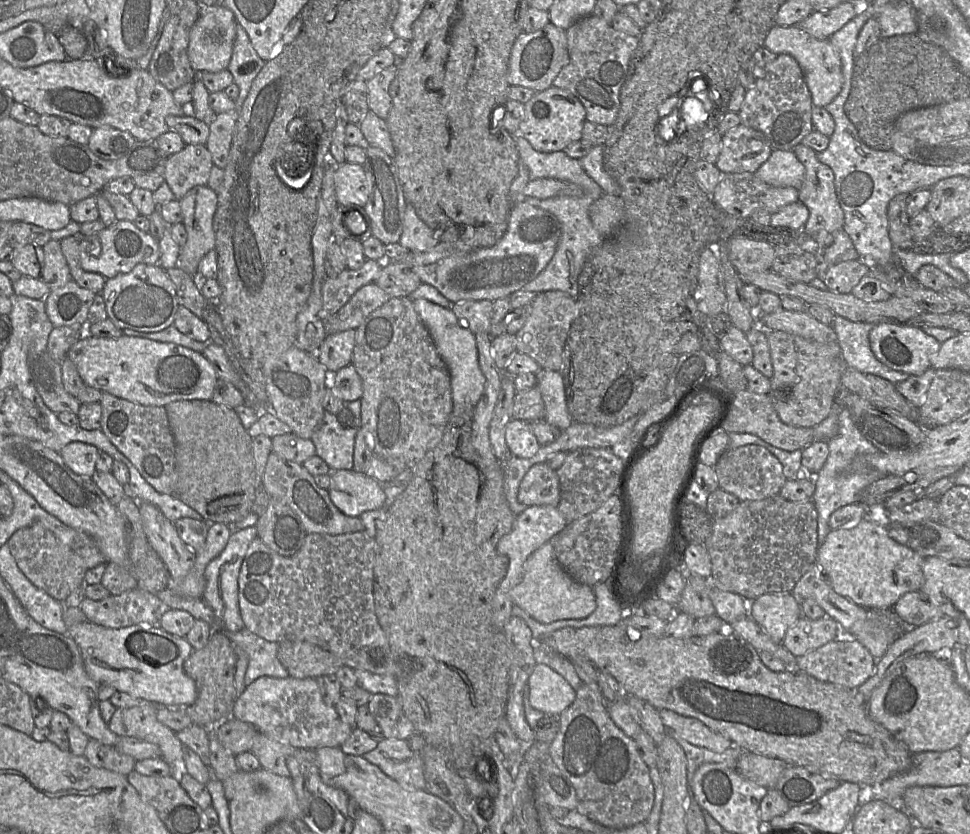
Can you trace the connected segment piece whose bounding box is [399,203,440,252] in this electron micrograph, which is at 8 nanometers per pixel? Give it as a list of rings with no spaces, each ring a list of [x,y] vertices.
[[[408,203],[399,244],[408,252],[425,252],[431,250],[439,242],[438,234],[422,221],[414,207]]]

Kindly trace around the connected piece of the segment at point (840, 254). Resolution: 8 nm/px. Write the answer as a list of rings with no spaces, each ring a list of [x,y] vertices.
[[[839,229],[833,234],[833,242],[825,247],[818,255],[818,274],[822,279],[826,270],[832,265],[844,261],[858,260],[859,255],[844,229]]]

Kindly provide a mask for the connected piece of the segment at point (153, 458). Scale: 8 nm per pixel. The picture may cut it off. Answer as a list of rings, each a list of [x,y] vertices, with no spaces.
[[[102,393],[100,430],[157,492],[175,495],[175,442],[164,407],[143,406]]]

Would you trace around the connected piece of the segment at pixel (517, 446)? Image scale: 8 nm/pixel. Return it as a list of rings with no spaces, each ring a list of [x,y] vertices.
[[[512,419],[505,429],[506,444],[514,456],[529,458],[541,448],[532,429],[531,422]]]

